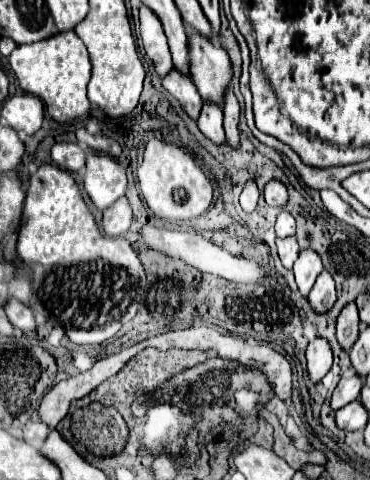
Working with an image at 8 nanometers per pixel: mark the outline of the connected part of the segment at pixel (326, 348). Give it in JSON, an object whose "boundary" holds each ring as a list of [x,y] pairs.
{"boundary":[[[315,338],[307,346],[307,374],[311,382],[319,382],[331,368],[333,352],[327,340]]]}

